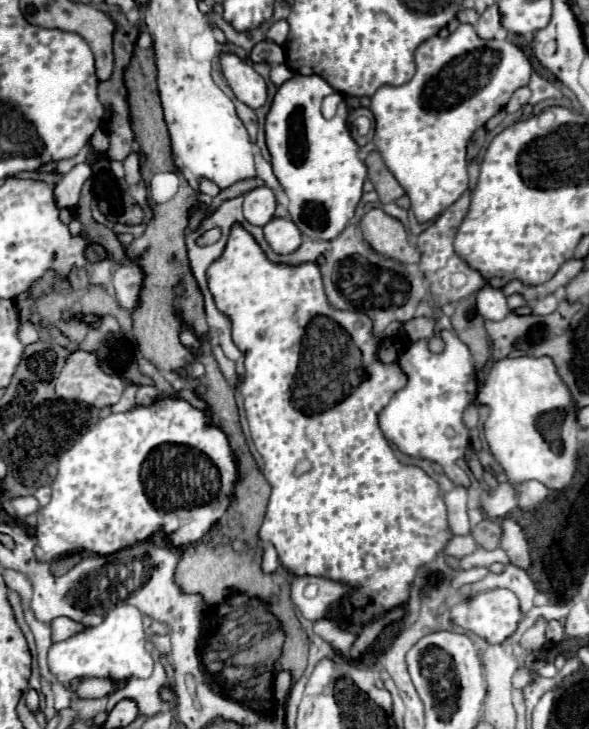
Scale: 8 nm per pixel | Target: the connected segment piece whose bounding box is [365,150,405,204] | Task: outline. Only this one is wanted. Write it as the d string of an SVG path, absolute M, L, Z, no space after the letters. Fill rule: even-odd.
M373 150L367 160L365 160L365 166L367 166L367 172L369 172L369 180L373 182L377 194L379 194L379 200L383 204L389 204L389 202L395 202L397 198L401 198L405 192L401 188L401 184L395 180L395 176L387 170L381 154L377 150Z

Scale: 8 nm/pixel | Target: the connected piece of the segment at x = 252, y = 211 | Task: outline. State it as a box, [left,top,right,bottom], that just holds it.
[243,186,275,226]

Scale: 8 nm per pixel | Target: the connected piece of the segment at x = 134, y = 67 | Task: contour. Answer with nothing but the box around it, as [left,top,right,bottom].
[125,50,175,178]

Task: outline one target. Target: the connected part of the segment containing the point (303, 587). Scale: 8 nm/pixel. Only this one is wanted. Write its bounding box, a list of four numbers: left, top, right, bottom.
[291,576,351,620]

